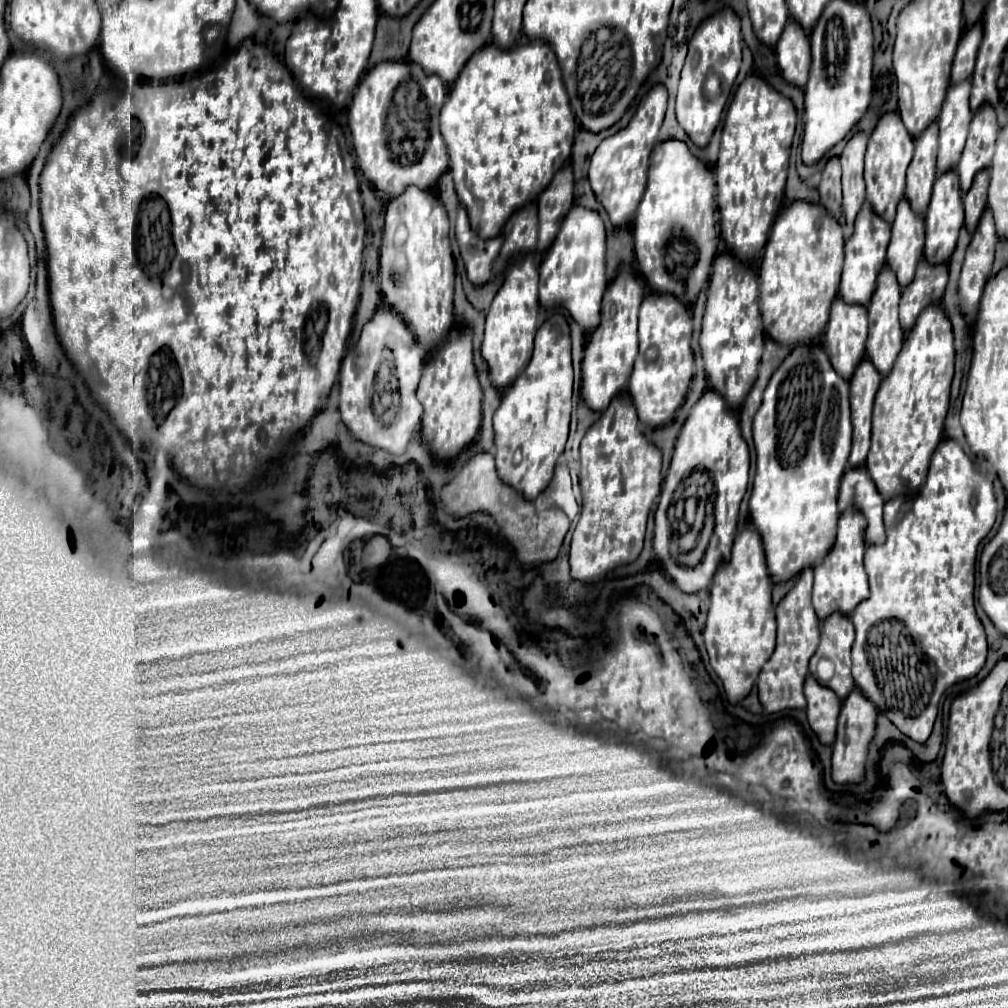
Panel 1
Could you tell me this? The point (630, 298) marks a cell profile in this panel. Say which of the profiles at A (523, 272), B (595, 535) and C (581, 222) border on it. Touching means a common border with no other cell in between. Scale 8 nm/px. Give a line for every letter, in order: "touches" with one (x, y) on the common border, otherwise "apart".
A: apart
B: touches (610, 400)
C: touches (600, 308)

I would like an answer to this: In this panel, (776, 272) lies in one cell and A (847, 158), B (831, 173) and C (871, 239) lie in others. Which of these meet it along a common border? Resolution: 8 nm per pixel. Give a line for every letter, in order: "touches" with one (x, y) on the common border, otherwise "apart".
A: touches (842, 230)
B: touches (828, 211)
C: touches (842, 266)

